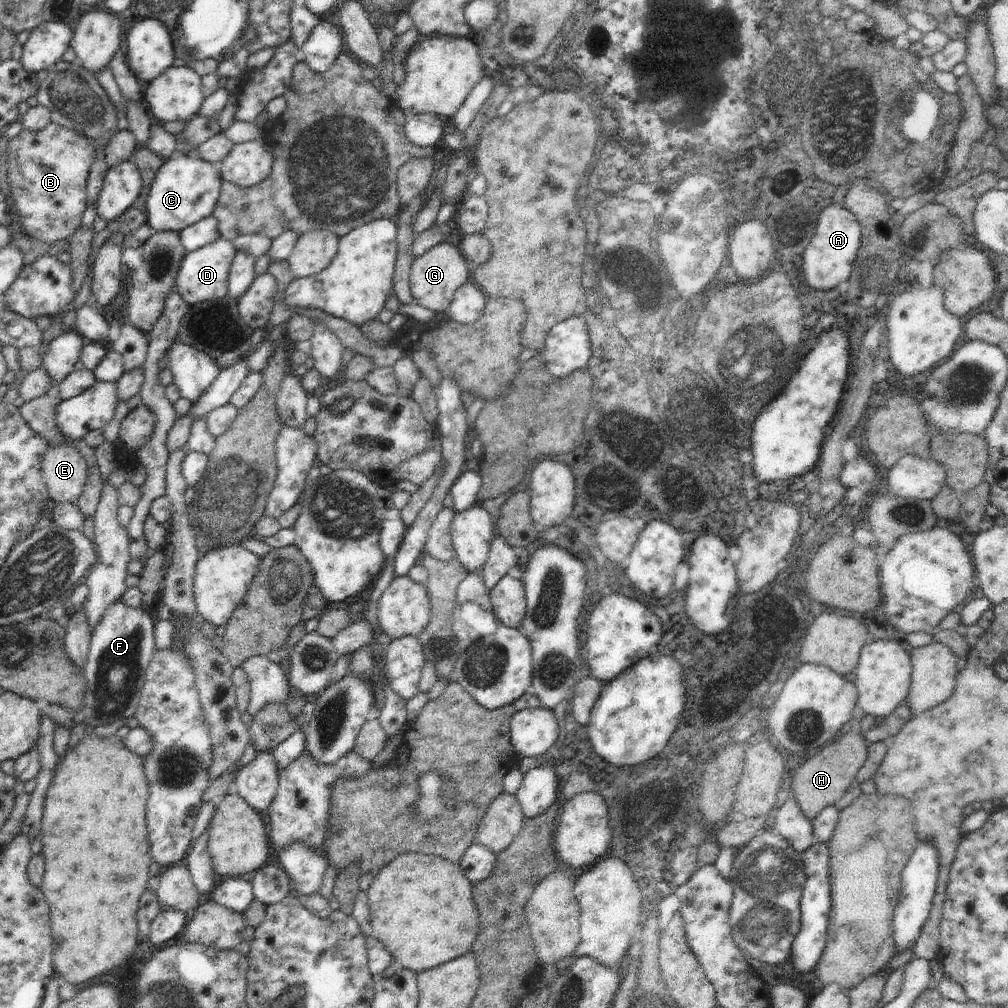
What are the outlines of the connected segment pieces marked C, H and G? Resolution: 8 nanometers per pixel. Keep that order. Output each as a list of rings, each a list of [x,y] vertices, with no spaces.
[[[175,155],[158,170],[147,198],[147,225],[156,230],[180,233],[192,224],[213,215],[220,198],[223,177],[212,162],[189,155]]]
[[[854,729],[844,734],[840,740],[832,741],[817,752],[811,753],[811,758],[793,774],[792,797],[798,802],[804,816],[811,822],[824,808],[836,805],[836,802],[839,802],[853,786],[854,778],[867,760],[865,743],[860,732]]]
[[[446,240],[423,256],[416,257],[411,265],[411,276],[409,277],[409,288],[414,298],[414,304],[425,307],[436,313],[445,313],[448,306],[458,291],[470,278],[470,272],[466,267],[466,260],[460,254],[456,246],[448,244]]]

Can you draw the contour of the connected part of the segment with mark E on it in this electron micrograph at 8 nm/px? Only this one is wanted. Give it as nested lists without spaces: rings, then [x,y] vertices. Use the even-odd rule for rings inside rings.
[[[53,442],[42,460],[42,476],[55,503],[77,503],[88,480],[88,462],[69,445]]]

